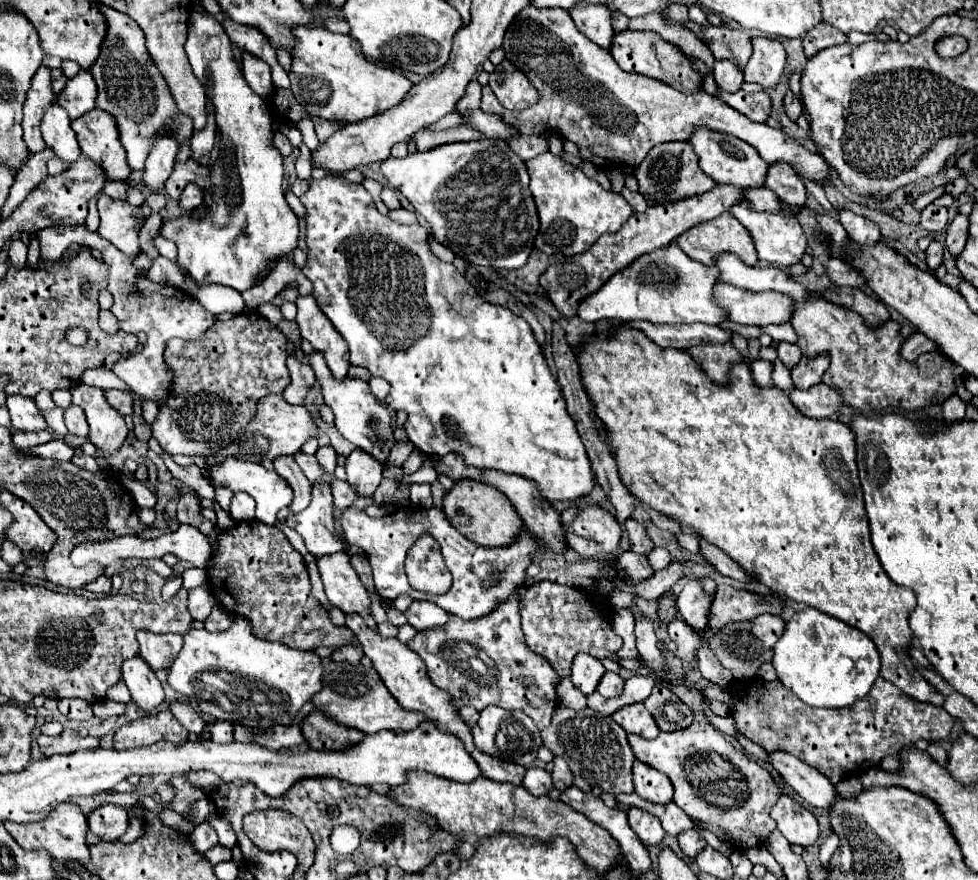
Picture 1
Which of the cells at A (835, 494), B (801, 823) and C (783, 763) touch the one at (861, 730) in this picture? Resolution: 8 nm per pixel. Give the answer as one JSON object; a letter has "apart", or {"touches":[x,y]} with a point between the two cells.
{"A":{"touches":[907,695]},"B":"apart","C":{"touches":[804,762]}}

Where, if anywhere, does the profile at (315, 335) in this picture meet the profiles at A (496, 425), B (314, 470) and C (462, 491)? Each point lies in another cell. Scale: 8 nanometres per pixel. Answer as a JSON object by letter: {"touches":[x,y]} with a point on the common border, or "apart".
{"A":{"touches":[333,326]},"B":"apart","C":"apart"}

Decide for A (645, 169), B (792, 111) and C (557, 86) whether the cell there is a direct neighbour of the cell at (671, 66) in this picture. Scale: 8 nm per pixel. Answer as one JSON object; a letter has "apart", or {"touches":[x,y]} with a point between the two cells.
{"A":"apart","B":"apart","C":{"touches":[649,76]}}

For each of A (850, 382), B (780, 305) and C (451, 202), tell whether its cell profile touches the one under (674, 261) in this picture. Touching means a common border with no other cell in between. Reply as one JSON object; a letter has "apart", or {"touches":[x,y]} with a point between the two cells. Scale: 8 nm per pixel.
{"A":{"touches":[718,272]},"B":{"touches":[719,304]},"C":"apart"}

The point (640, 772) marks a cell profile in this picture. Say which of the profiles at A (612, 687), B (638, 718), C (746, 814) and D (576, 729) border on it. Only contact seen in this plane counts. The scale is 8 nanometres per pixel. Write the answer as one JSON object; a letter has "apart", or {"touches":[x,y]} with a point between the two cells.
{"A":"apart","B":"apart","C":{"touches":[661,772]},"D":{"touches":[632,776]}}

